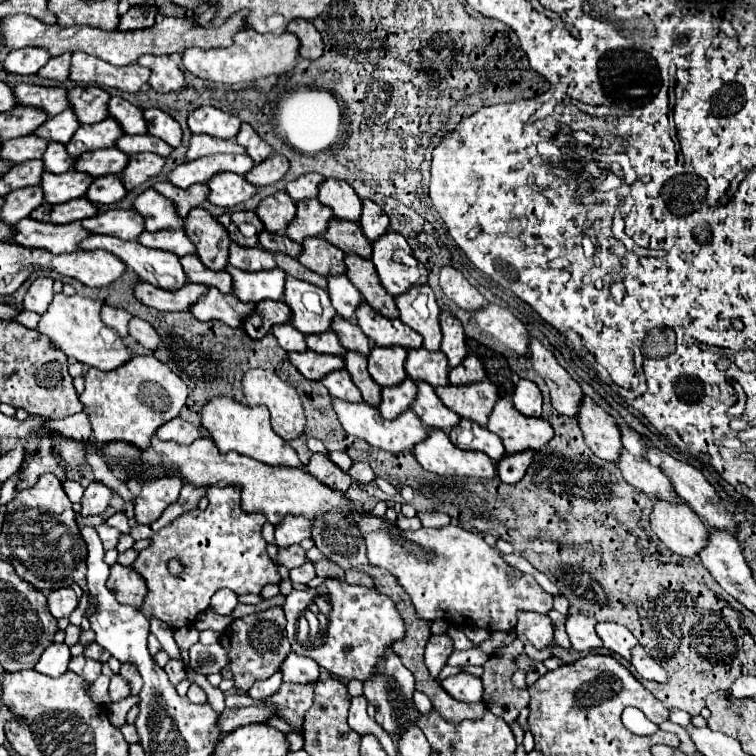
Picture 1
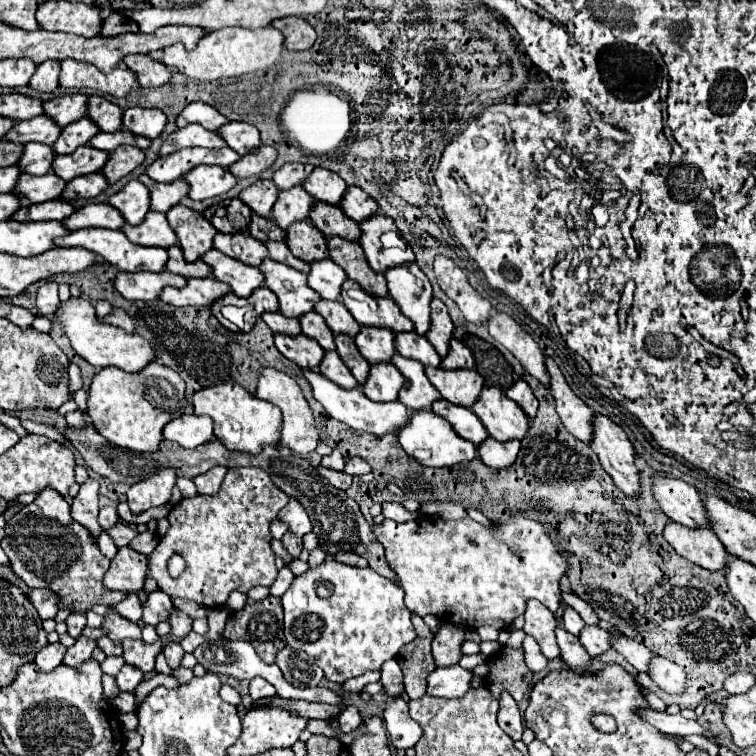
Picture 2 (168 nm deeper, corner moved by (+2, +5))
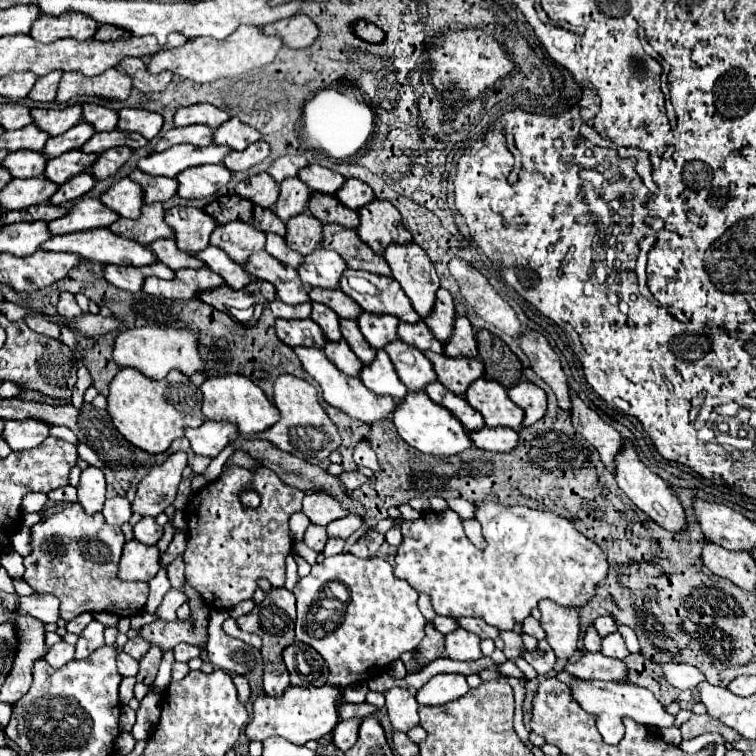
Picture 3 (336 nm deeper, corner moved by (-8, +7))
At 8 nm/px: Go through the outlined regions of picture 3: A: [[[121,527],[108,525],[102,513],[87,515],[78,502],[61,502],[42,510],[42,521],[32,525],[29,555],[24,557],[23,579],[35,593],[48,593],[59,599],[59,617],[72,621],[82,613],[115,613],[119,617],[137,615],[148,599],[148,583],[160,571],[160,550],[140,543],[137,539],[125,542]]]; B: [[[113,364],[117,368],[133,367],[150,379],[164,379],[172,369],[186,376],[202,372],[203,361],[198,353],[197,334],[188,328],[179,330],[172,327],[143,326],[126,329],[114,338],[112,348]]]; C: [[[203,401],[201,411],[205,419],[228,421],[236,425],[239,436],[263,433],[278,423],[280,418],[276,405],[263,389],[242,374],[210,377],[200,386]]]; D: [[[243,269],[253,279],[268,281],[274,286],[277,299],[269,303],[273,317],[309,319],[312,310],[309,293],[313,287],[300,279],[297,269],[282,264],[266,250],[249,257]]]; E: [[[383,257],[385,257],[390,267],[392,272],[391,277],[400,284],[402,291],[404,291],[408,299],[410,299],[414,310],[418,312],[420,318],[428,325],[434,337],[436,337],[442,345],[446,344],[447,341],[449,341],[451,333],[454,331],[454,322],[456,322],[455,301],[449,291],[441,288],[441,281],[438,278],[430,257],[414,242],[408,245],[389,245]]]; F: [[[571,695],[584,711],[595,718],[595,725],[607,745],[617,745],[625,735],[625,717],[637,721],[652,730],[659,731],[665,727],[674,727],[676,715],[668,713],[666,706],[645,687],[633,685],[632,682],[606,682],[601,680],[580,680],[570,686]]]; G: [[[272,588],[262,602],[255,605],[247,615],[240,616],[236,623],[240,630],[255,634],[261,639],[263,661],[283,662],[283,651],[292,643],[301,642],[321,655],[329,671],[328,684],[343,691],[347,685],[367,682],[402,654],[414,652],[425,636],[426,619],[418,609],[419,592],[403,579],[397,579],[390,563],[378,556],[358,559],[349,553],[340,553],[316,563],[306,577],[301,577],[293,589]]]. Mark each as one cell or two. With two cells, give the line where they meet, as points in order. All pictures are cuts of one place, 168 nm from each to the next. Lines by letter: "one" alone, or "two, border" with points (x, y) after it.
A: two, border (125, 542), (119, 556), (116, 575), (122, 580), (143, 581), (147, 583)
B: one
C: one
D: two, border (277, 299), (290, 305), (302, 302), (310, 303)
E: two, border (440, 287), (435, 293), (433, 308), (427, 316), (422, 318)
F: one
G: two, border (293, 591), (296, 608), (296, 616), (294, 618), (294, 638), (296, 640)

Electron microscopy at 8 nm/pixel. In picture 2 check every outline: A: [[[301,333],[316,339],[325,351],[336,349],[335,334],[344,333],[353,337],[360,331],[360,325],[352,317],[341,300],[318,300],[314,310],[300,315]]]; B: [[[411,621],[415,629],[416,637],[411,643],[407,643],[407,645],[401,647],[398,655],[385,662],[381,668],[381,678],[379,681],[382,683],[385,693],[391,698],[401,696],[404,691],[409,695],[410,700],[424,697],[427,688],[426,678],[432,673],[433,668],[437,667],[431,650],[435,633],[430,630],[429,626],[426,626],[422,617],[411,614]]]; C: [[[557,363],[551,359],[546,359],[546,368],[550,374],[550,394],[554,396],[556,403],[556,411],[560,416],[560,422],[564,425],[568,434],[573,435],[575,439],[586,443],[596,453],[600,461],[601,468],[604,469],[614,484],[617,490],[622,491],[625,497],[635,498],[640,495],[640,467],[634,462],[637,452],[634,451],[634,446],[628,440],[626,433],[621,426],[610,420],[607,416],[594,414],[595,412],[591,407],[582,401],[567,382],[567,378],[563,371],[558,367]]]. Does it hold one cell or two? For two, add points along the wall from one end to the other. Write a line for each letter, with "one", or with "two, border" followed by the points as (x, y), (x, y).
A: two, border (313, 310), (322, 317), (334, 334)
B: two, border (395, 657), (401, 669), (403, 688), (405, 690)
C: two, border (595, 415), (592, 422), (592, 437), (589, 446)

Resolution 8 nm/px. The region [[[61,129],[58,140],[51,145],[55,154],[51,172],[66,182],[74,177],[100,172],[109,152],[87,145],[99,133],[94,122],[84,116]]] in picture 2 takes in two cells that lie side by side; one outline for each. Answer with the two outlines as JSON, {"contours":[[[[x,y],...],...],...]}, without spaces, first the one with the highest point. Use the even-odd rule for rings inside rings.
{"contours":[[[[87,116],[65,125],[61,129],[58,140],[51,145],[54,154],[58,155],[69,155],[78,147],[87,145],[90,139],[99,133],[94,122]]],[[[84,145],[69,155],[55,154],[51,172],[68,182],[74,177],[100,172],[100,168],[104,167],[108,160],[108,155],[109,152]]]]}

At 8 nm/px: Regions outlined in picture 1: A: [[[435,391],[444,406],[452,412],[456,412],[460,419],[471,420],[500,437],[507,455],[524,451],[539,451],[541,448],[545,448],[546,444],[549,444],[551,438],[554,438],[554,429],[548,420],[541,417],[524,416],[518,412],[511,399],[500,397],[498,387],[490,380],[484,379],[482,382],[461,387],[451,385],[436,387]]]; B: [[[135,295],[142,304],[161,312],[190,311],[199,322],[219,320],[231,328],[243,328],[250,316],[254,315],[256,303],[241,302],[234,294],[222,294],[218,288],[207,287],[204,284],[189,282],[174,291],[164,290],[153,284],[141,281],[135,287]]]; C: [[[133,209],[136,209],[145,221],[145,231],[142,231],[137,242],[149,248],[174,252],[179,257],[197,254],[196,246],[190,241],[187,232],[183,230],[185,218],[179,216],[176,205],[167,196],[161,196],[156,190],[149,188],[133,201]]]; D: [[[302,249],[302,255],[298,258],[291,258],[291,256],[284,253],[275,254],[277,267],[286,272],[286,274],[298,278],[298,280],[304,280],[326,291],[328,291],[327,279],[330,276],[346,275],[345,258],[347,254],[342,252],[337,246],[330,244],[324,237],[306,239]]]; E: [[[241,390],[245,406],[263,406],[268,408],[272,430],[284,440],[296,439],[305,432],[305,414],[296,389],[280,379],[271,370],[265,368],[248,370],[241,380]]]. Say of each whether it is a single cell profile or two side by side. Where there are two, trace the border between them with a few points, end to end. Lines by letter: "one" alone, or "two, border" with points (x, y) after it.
A: two, border (501, 397), (489, 413), (487, 427)
B: two, border (209, 287), (200, 298), (190, 310)
C: two, border (182, 229), (167, 228), (158, 231), (145, 231)
D: two, border (296, 259), (307, 268), (327, 278)
E: one

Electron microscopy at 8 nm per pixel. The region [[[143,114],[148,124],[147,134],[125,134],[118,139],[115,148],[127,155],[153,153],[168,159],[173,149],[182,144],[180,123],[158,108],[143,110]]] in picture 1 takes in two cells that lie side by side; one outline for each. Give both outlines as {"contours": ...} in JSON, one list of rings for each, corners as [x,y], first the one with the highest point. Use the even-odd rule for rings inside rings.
{"contours":[[[[158,108],[143,110],[143,114],[148,124],[148,134],[164,140],[173,149],[181,146],[183,130],[175,118]]],[[[148,133],[143,135],[125,134],[125,136],[122,136],[122,139],[118,139],[115,148],[119,148],[127,155],[153,153],[167,159],[173,152],[173,148],[170,144]]]]}

